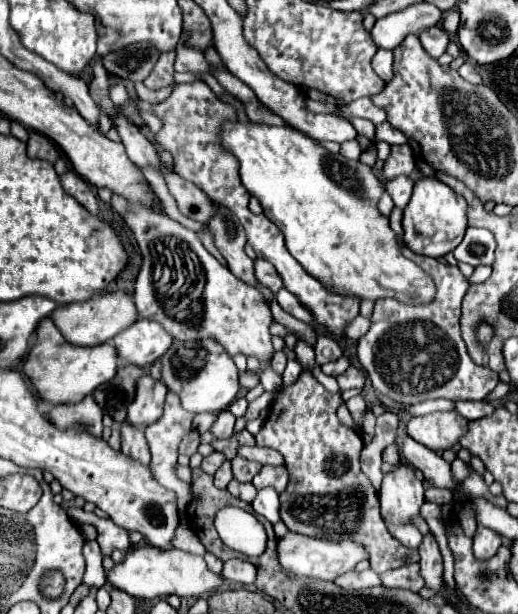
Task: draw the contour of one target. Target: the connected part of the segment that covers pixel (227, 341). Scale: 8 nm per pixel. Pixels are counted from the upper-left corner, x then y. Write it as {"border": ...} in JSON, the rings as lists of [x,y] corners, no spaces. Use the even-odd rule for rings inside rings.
{"border":[[[128,202],[128,210],[122,216],[126,226],[134,232],[136,242],[142,252],[142,266],[136,278],[136,288],[134,288],[134,302],[140,312],[140,318],[150,318],[160,322],[166,332],[170,332],[176,340],[216,340],[218,344],[224,346],[224,350],[230,356],[244,354],[244,356],[254,356],[260,364],[264,364],[264,372],[260,376],[260,382],[264,390],[278,390],[282,386],[280,374],[274,372],[272,368],[272,356],[274,356],[274,346],[272,346],[272,334],[270,334],[270,324],[272,324],[272,312],[270,306],[266,304],[264,296],[252,288],[246,286],[242,280],[238,280],[226,266],[222,266],[198,240],[196,232],[184,228],[176,220],[168,218],[166,214],[154,212],[152,208],[146,208],[142,202]]]}

